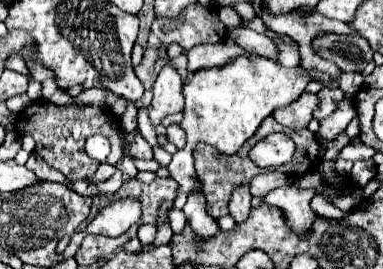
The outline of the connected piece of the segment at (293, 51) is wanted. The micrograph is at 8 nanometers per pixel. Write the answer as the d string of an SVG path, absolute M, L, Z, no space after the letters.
M275 40L277 42L277 46L279 46L279 62L283 64L283 66L299 66L299 50L297 48L291 48L291 46L285 46L285 44L281 44L279 40Z

